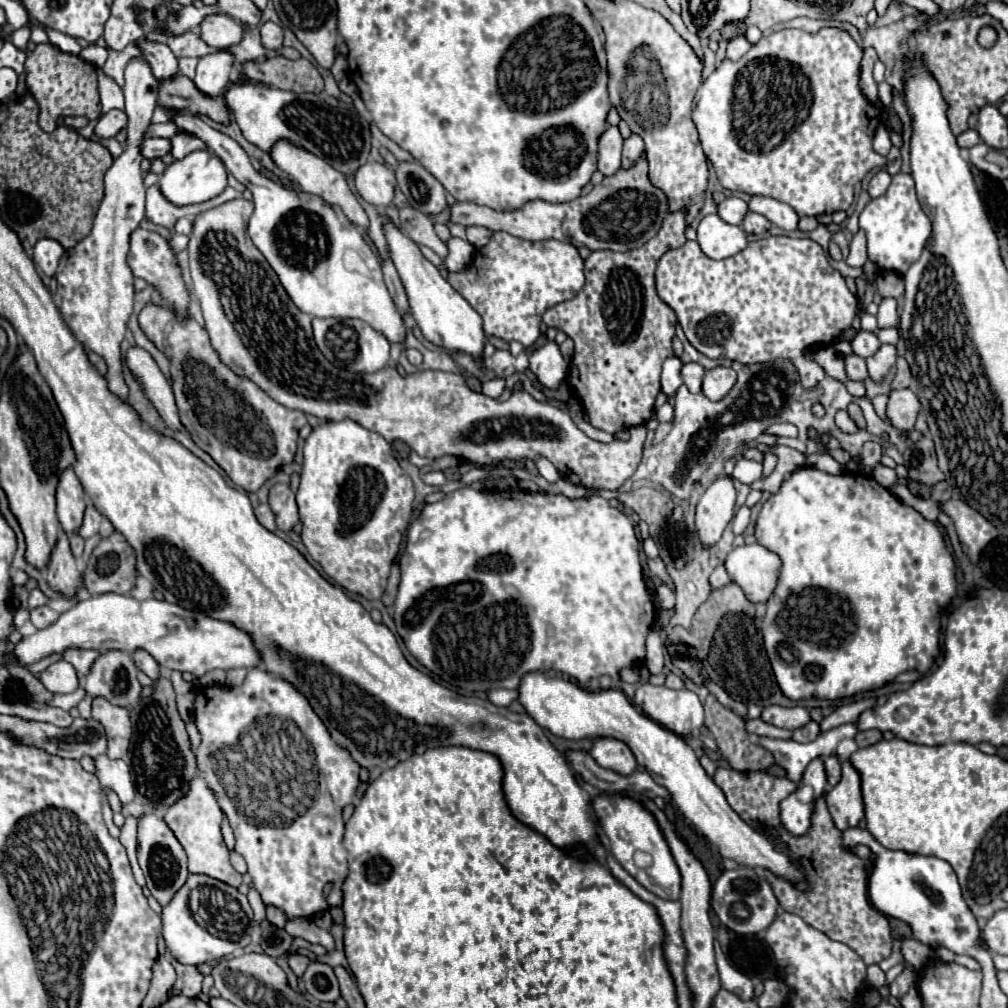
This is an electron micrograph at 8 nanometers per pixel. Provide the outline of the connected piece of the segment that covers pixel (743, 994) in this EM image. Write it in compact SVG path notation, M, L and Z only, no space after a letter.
M717 944L717 966L719 966L719 974L721 974L721 986L733 994L737 994L739 998L743 1000L753 1000L753 984L751 980L739 972L737 968L733 968L729 962L727 962L727 956L723 954L723 950L719 948Z

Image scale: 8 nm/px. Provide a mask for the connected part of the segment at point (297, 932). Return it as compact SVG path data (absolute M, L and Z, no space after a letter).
M293 918L287 922L285 930L291 936L299 936L311 944L321 944L327 950L333 950L333 938L327 930L321 930L311 918Z

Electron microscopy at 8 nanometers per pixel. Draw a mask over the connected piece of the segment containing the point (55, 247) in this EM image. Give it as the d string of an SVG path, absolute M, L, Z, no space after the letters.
M41 238L35 244L35 254L33 254L33 262L39 268L39 272L43 276L53 276L59 264L59 258L63 256L63 246L59 246L59 242L55 242L53 238Z

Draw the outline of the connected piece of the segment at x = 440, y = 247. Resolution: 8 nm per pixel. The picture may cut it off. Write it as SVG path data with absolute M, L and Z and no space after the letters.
M405 206L399 210L399 220L401 220L403 232L413 242L417 242L419 246L431 248L441 258L447 256L447 246L437 238L437 234L433 232L433 222L425 214L421 214L419 210L415 210L411 206Z

